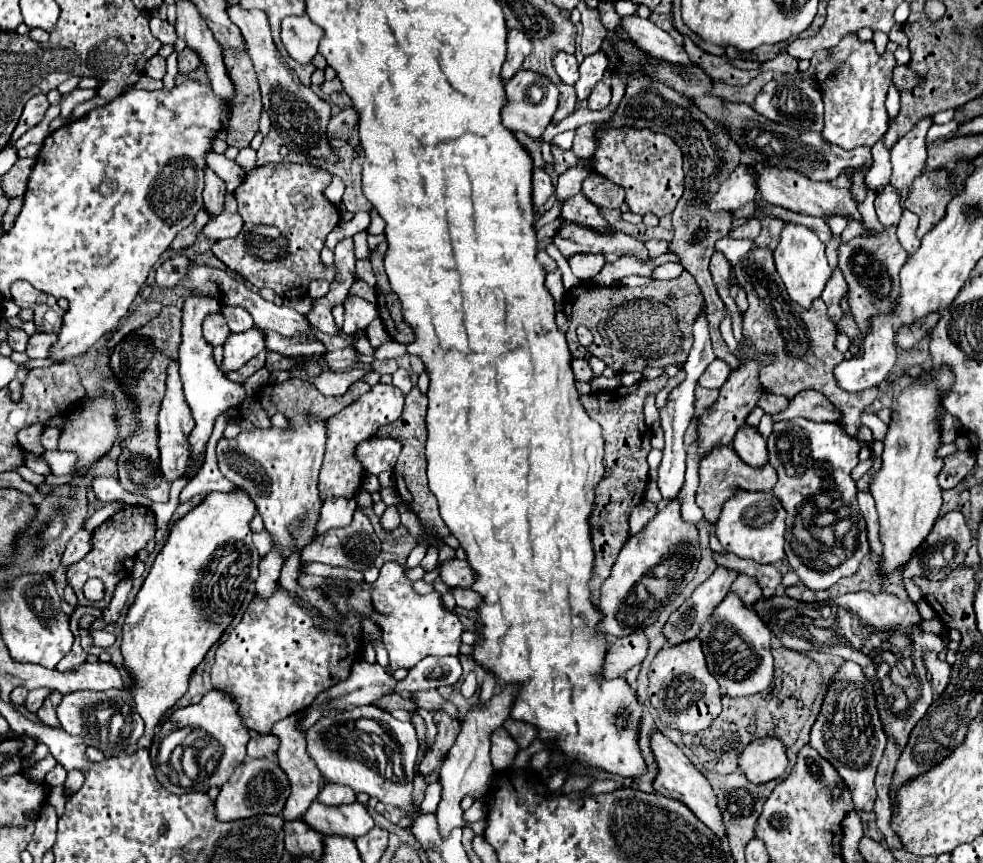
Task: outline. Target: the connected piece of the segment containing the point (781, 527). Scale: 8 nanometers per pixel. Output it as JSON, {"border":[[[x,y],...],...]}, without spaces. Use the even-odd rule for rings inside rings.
{"border":[[[738,490],[730,500],[726,500],[722,514],[716,522],[716,536],[726,552],[738,558],[752,558],[758,564],[774,564],[786,558],[786,510],[782,502],[772,492],[746,492]]]}

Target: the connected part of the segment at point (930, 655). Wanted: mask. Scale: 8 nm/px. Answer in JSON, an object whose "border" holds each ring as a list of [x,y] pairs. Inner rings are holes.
{"border":[[[924,652],[922,660],[924,660],[924,666],[926,666],[928,674],[932,676],[932,686],[940,694],[946,688],[948,680],[950,680],[950,664],[942,662],[936,652]]]}

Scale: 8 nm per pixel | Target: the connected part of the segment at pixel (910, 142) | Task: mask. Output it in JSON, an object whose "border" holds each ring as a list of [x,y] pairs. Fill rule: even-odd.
{"border":[[[932,118],[920,120],[906,136],[902,136],[892,154],[892,180],[890,184],[898,190],[910,192],[914,180],[922,176],[926,166],[926,132],[932,126]]]}

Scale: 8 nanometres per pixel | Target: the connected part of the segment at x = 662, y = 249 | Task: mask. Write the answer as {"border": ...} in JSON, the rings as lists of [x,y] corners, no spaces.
{"border":[[[648,240],[646,248],[648,248],[650,256],[656,258],[656,256],[662,256],[662,254],[668,252],[668,242],[666,240]]]}

